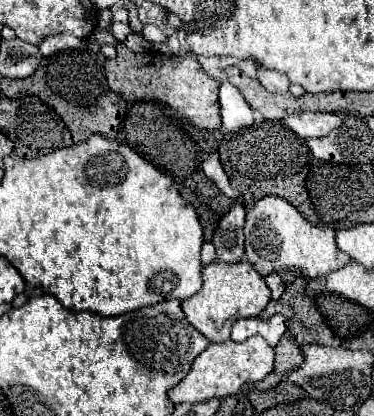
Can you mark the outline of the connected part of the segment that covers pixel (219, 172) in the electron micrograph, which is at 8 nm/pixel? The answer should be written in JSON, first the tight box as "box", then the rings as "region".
{"box":[202,153,242,203],"region":[[[210,153],[204,157],[204,163],[202,163],[202,169],[204,169],[204,175],[220,189],[220,193],[224,193],[226,197],[230,199],[236,199],[236,203],[242,203],[242,195],[230,187],[230,181],[228,181],[228,175],[224,173],[222,165],[220,165],[220,159],[216,153]]]}

